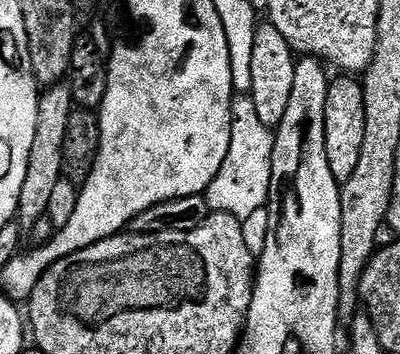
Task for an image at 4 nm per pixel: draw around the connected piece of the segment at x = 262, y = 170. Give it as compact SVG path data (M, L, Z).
M247 94L236 95L232 104L231 144L227 159L205 193L209 207L214 213L235 215L243 221L256 210L268 205L275 138L272 127L260 119L252 97Z

